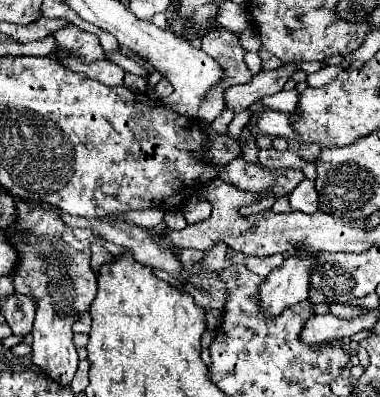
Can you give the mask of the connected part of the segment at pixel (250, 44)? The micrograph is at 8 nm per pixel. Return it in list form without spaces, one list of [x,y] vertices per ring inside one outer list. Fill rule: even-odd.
[[[247,28],[245,32],[241,32],[239,44],[241,44],[242,48],[247,52],[258,52],[261,48],[261,40],[259,34],[255,32],[255,28]]]

